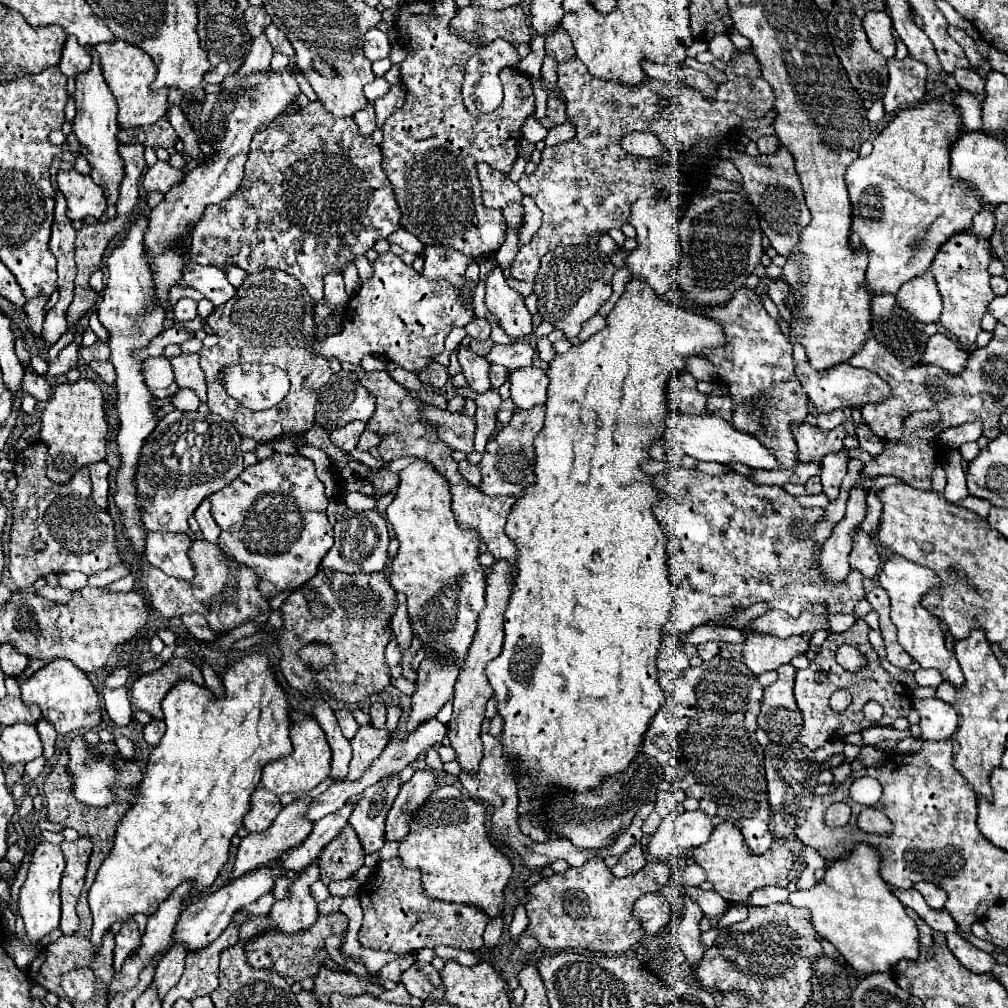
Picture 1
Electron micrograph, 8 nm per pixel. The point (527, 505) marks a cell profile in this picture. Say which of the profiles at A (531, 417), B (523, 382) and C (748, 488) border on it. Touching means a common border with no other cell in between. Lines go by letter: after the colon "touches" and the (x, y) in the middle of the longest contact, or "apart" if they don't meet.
A: touches (534, 452)
B: touches (547, 385)
C: touches (666, 553)

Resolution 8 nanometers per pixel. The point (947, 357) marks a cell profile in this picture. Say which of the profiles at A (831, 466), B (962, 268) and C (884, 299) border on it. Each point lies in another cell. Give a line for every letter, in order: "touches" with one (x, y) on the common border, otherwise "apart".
A: apart
B: touches (955, 339)
C: touches (925, 349)

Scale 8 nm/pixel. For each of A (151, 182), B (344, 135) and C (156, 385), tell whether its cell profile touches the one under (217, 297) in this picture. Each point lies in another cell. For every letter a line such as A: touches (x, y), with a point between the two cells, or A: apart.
A: apart
B: touches (206, 264)
C: apart

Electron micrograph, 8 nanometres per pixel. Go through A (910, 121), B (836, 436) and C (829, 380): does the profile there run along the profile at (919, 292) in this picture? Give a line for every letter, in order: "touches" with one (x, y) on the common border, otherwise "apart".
A: touches (910, 280)
B: apart
C: apart

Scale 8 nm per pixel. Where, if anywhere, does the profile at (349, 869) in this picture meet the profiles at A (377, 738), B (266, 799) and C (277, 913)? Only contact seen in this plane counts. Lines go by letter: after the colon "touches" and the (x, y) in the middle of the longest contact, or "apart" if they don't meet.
A: apart
B: apart
C: touches (318, 869)

